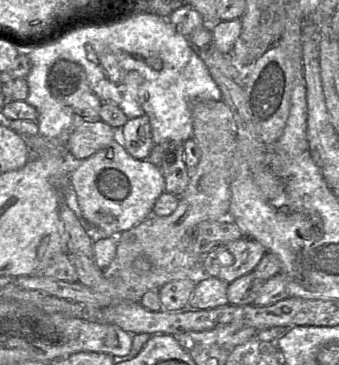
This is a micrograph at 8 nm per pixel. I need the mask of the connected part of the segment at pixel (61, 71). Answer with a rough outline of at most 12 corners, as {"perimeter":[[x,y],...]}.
{"perimeter":[[60,59],[49,71],[51,94],[77,122],[99,120],[103,102],[82,66]]}

